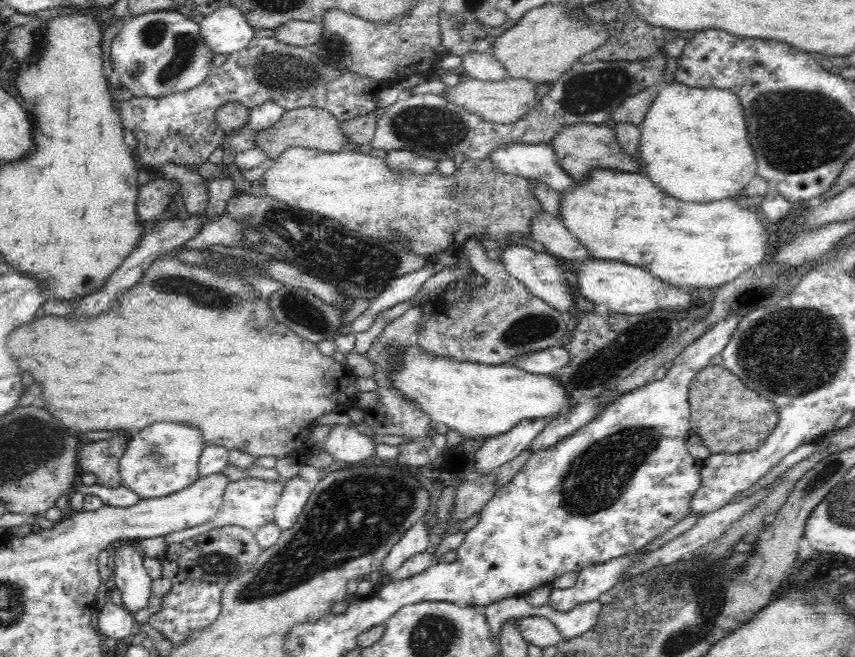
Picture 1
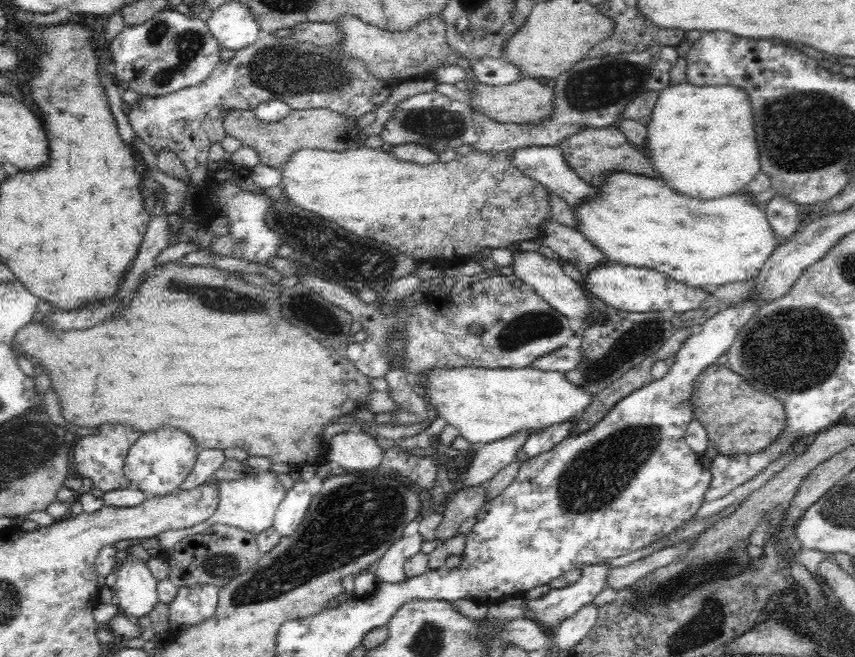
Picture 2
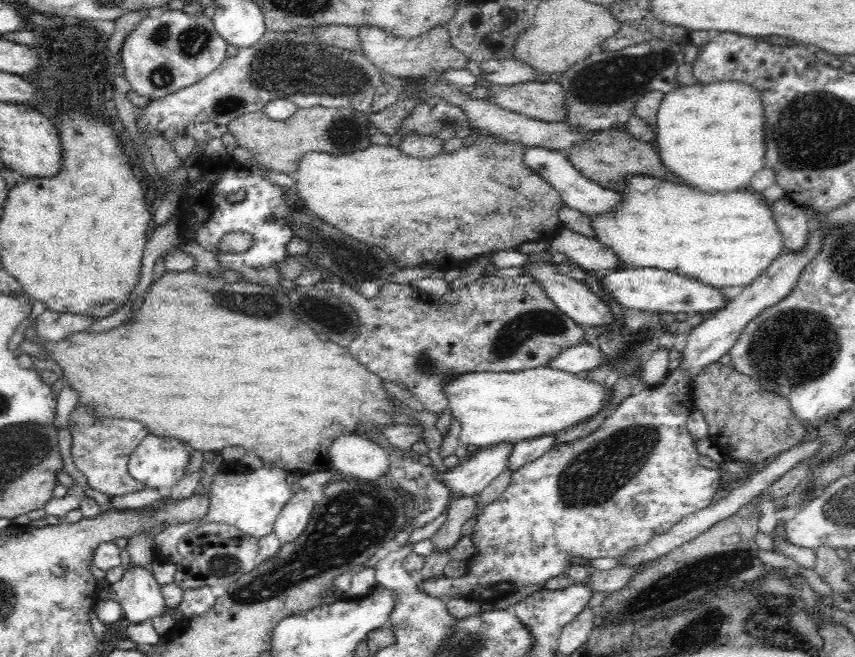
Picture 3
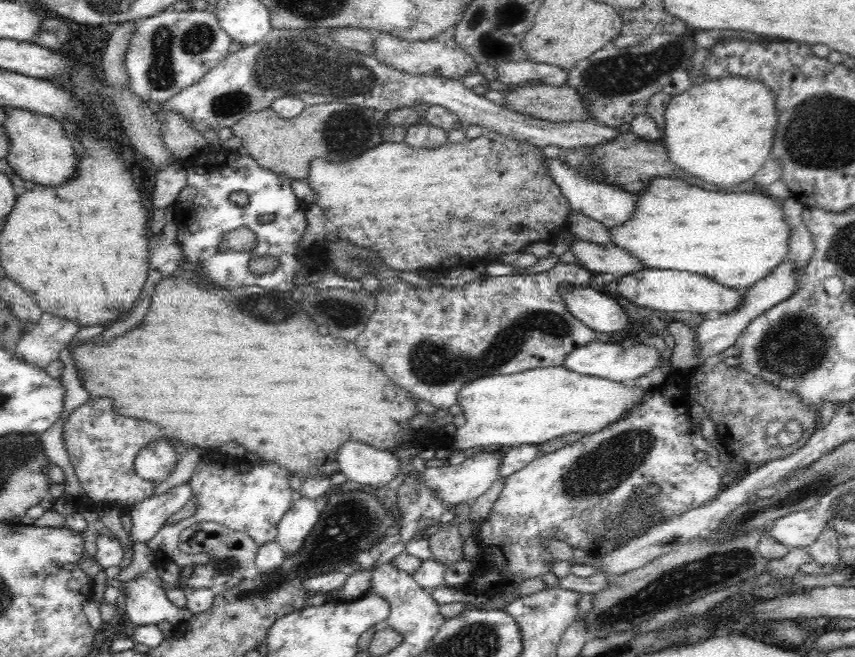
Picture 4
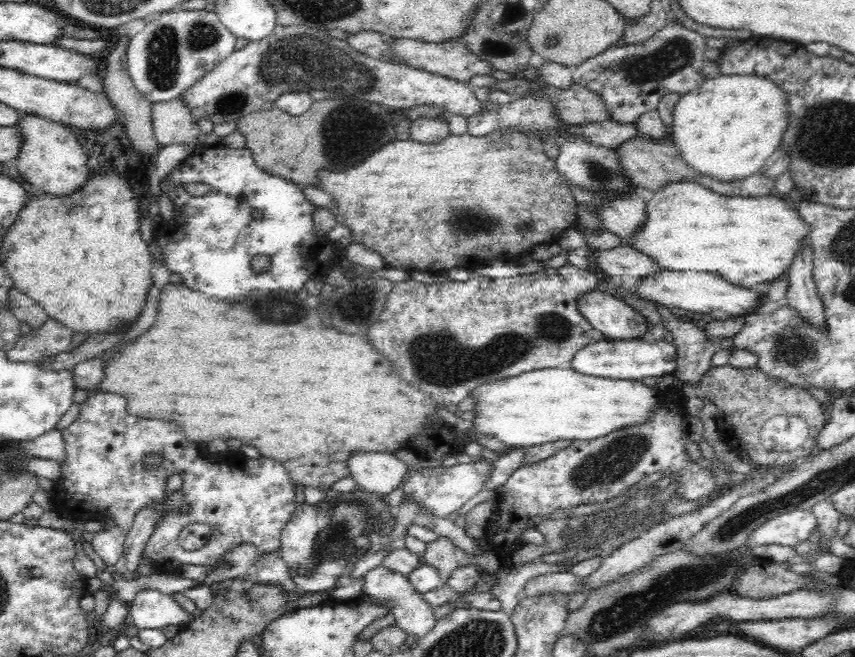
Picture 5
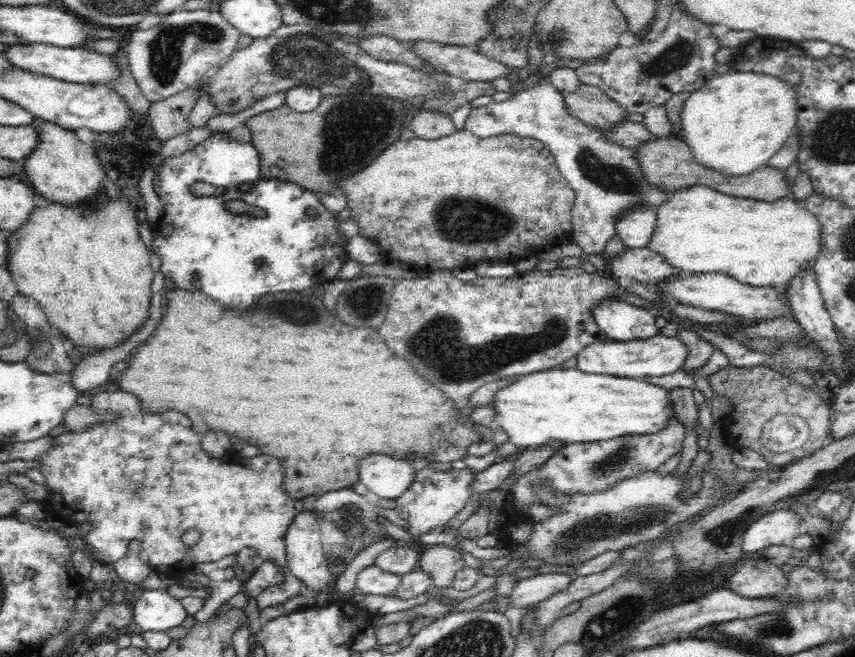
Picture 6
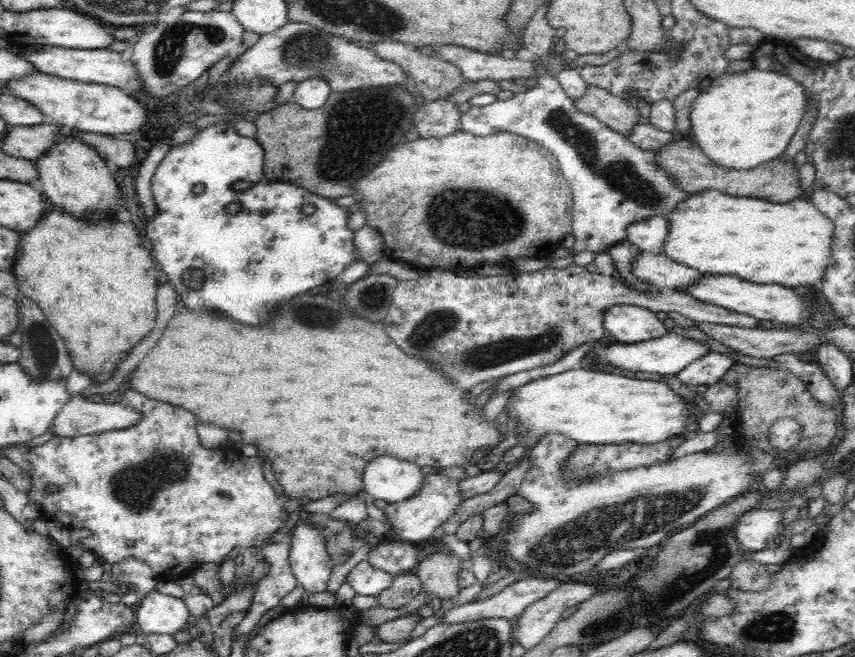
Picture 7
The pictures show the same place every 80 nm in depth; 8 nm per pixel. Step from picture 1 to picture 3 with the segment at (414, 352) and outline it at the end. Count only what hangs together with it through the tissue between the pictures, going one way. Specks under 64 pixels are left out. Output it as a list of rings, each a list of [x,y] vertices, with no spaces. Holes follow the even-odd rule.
[[[538,366],[516,372],[464,372],[456,378],[446,380],[442,386],[442,393],[448,401],[446,408],[450,409],[451,418],[460,422],[460,444],[474,444],[483,448],[508,440],[520,442],[528,438],[538,438],[574,426],[580,420],[586,420],[594,416],[598,410],[602,410],[610,389],[600,383],[582,379],[577,374]]]

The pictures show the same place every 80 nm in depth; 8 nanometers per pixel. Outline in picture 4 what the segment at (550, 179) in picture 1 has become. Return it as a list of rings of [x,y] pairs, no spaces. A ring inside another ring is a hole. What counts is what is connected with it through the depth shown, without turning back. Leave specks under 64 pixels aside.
[[[542,155],[542,161],[544,162],[544,167],[546,167],[546,173],[552,177],[552,182],[558,185],[560,193],[568,200],[572,211],[601,222],[605,227],[624,224],[631,218],[637,202],[637,197],[634,193],[614,188],[614,186],[606,184],[606,182],[586,178],[581,172],[569,166],[561,156],[549,158]]]

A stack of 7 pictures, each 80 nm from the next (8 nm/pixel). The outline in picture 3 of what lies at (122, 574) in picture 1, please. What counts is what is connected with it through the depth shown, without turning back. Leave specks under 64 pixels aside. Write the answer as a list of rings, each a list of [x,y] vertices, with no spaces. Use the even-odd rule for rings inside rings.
[[[136,565],[124,570],[122,578],[118,580],[118,583],[110,585],[110,588],[113,597],[122,607],[123,618],[131,624],[141,624],[145,621],[150,621],[155,616],[164,613],[167,609],[169,609],[168,614],[172,614],[175,620],[181,621],[181,615],[176,610],[168,608],[164,603],[161,586],[157,584],[149,567]]]

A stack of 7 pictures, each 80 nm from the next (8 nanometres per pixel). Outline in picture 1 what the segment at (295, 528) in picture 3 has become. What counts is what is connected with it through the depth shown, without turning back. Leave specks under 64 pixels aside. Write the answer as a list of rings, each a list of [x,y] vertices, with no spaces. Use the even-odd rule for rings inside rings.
[[[299,474],[283,483],[282,494],[275,506],[274,518],[281,530],[294,526],[310,492],[308,483]]]

